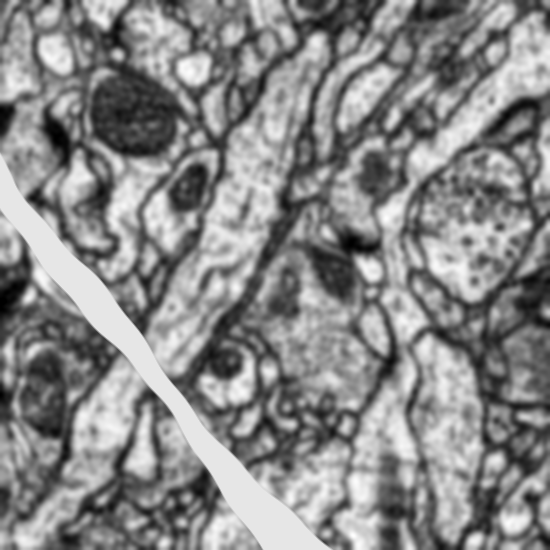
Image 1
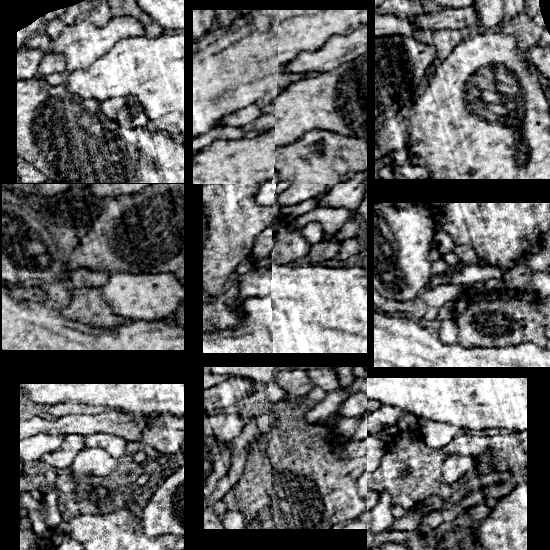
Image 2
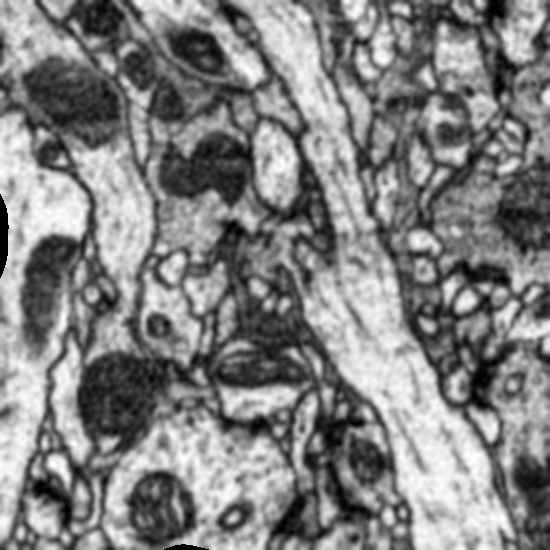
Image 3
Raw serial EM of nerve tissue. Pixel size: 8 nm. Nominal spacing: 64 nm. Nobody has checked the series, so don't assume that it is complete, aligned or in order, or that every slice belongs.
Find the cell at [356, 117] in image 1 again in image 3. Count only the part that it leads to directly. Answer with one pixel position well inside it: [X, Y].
[277, 162]

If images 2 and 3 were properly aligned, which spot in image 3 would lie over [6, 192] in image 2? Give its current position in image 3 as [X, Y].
[137, 44]

